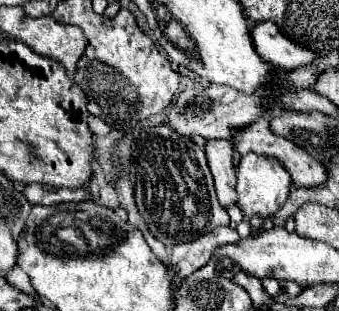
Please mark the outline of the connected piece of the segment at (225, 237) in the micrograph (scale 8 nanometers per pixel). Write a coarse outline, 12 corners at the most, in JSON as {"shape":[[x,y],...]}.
{"shape":[[230,227],[180,243],[170,267],[188,277],[204,267],[214,247],[238,241]]}

